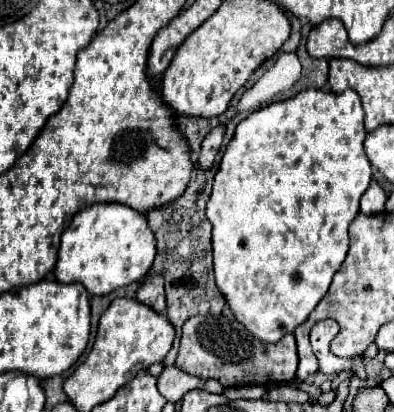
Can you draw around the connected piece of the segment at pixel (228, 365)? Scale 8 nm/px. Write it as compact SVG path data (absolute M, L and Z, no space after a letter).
M193 316L183 326L183 338L175 366L197 378L219 380L225 388L243 384L279 384L295 378L297 350L293 334L277 344L255 340L235 318L229 316Z

